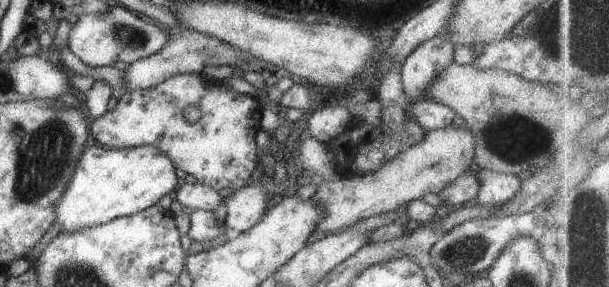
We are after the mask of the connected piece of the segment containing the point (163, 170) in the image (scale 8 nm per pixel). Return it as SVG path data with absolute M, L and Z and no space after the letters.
M91 141L78 158L70 183L58 201L55 223L61 224L61 234L74 233L141 212L175 190L178 181L176 169L169 156L151 145L108 149Z

